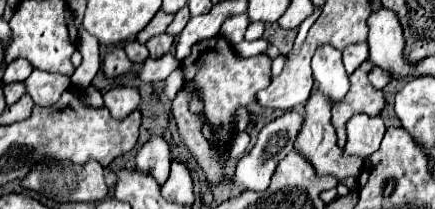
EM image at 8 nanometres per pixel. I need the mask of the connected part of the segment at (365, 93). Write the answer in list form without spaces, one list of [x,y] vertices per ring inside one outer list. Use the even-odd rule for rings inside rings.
[[[365,61],[349,79],[351,79],[351,89],[347,97],[333,107],[333,127],[339,137],[339,147],[345,145],[345,123],[357,115],[357,113],[367,113],[367,115],[377,115],[381,113],[383,107],[383,93],[377,91],[369,79],[367,73],[371,71],[371,63]]]

